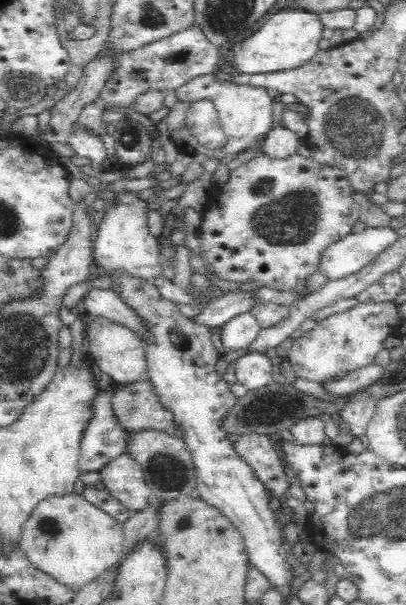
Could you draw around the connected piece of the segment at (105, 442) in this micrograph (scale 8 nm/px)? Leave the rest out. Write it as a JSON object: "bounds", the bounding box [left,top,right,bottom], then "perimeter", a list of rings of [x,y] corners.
{"bounds":[78,393,125,472],"perimeter":[[[103,393],[95,401],[94,418],[91,419],[80,444],[80,454],[78,458],[78,468],[82,472],[100,472],[109,462],[119,458],[125,450],[125,430],[118,425],[117,417],[112,413],[110,404],[110,393]]]}

